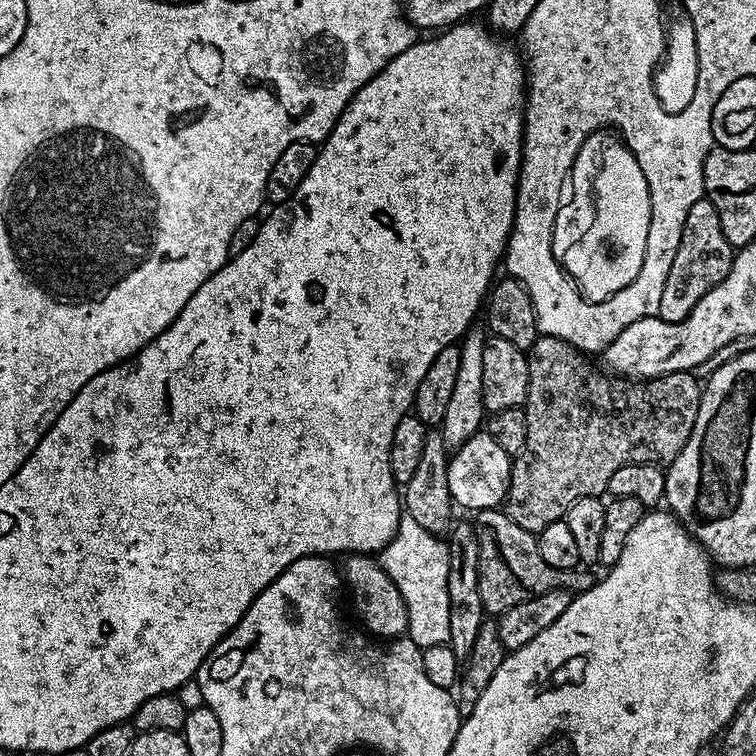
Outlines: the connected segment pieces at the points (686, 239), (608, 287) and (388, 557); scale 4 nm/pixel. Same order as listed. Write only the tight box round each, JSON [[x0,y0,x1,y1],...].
[[658,198,734,322],[565,145,650,303],[379,514,450,650]]

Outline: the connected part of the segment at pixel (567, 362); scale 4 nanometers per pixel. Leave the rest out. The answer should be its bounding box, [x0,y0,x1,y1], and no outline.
[502,335,702,534]

